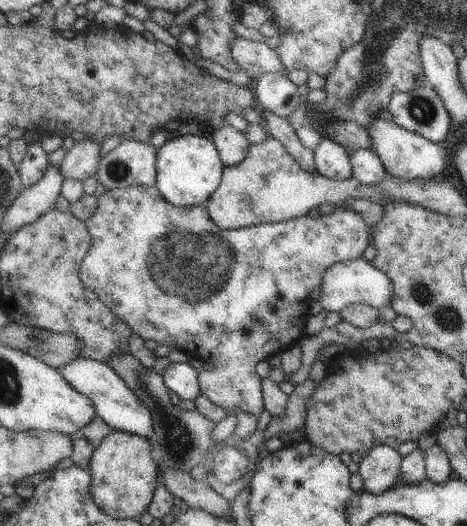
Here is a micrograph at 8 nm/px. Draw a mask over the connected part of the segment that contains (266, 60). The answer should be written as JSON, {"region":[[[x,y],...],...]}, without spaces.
{"region":[[[237,37],[231,42],[231,56],[233,62],[239,64],[240,69],[244,69],[251,75],[263,73],[287,75],[281,58],[268,42]]]}

